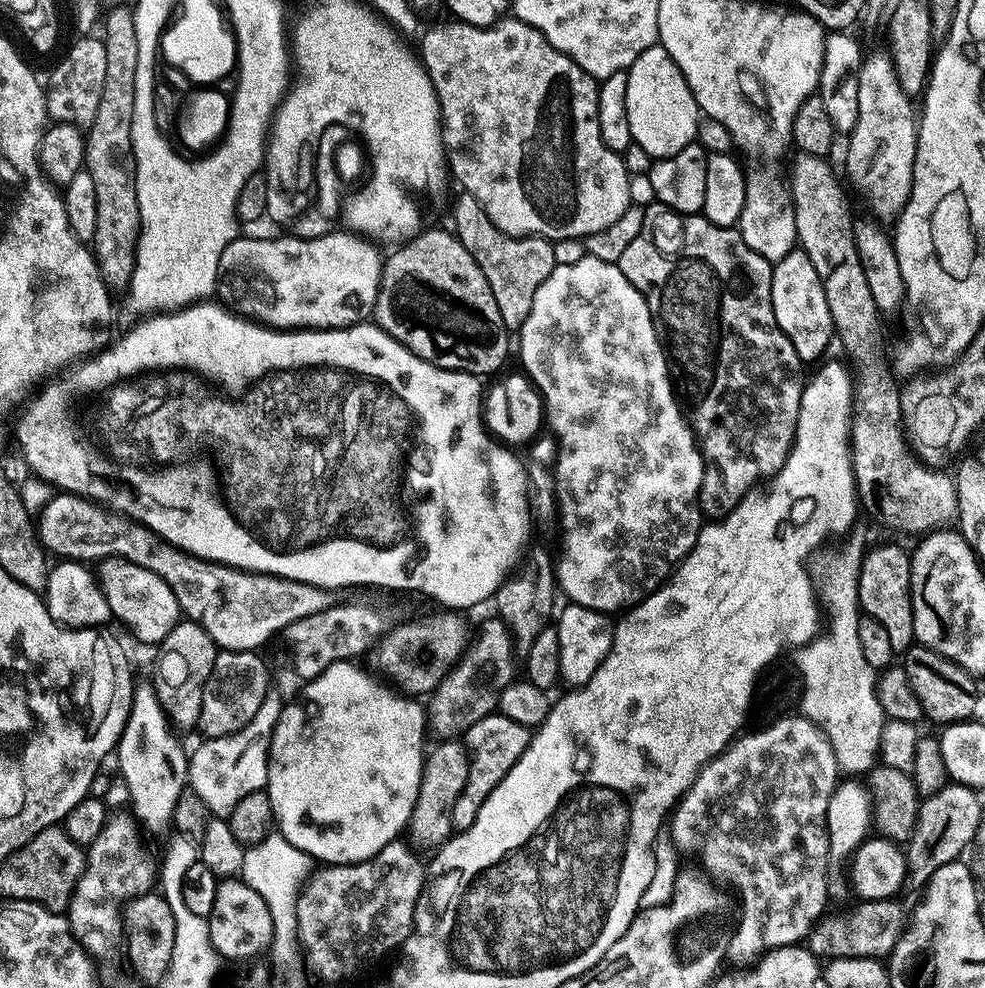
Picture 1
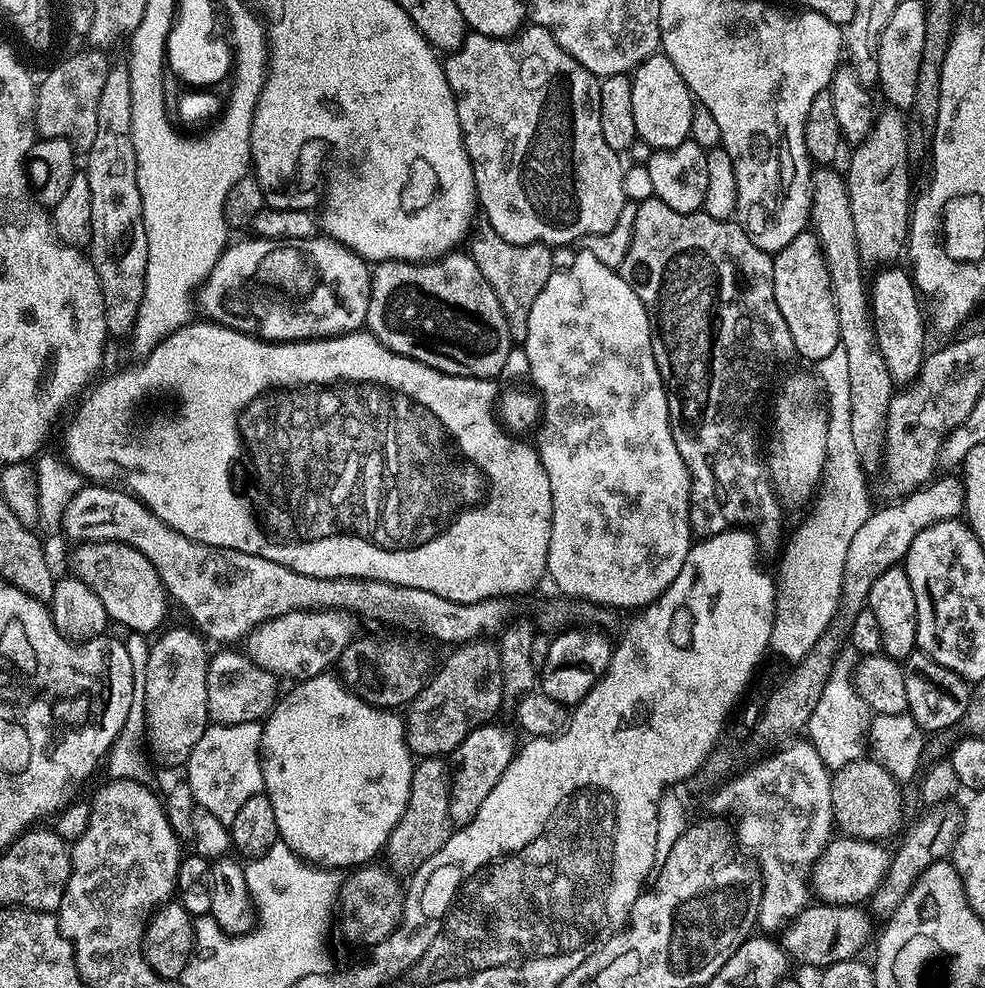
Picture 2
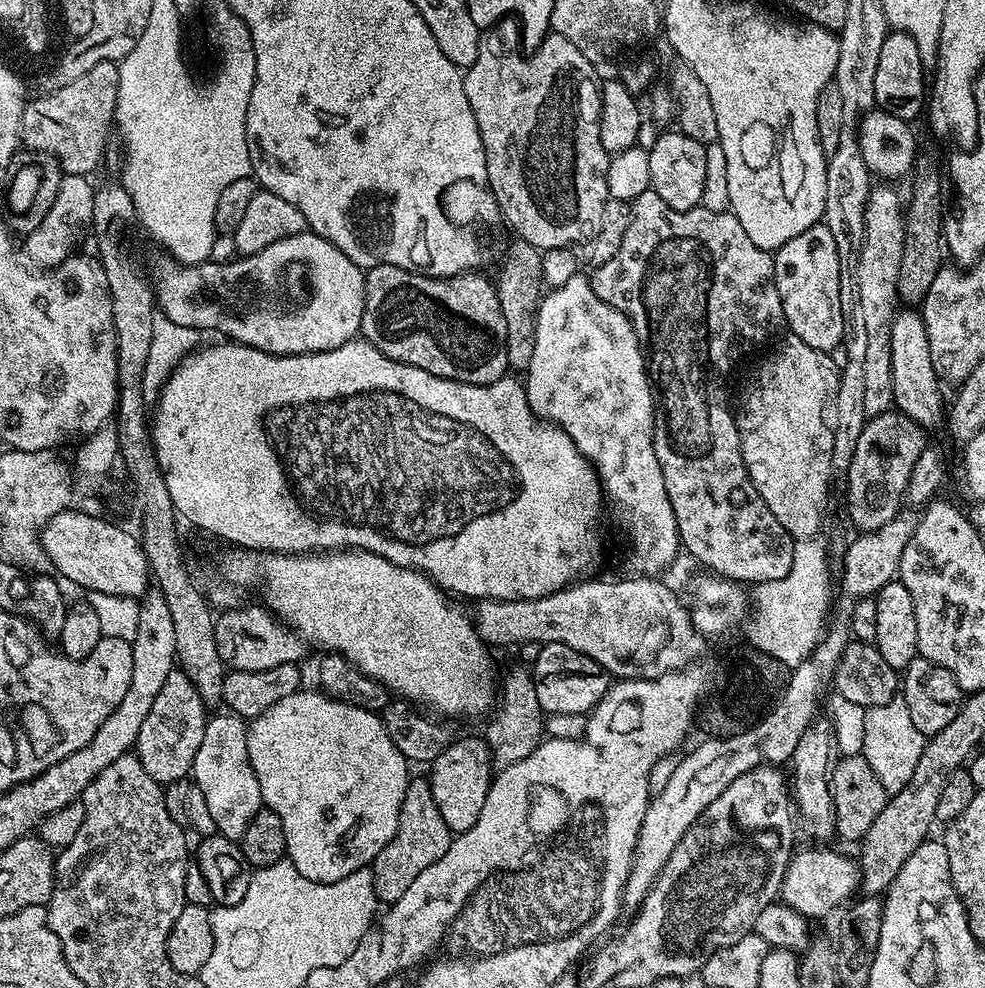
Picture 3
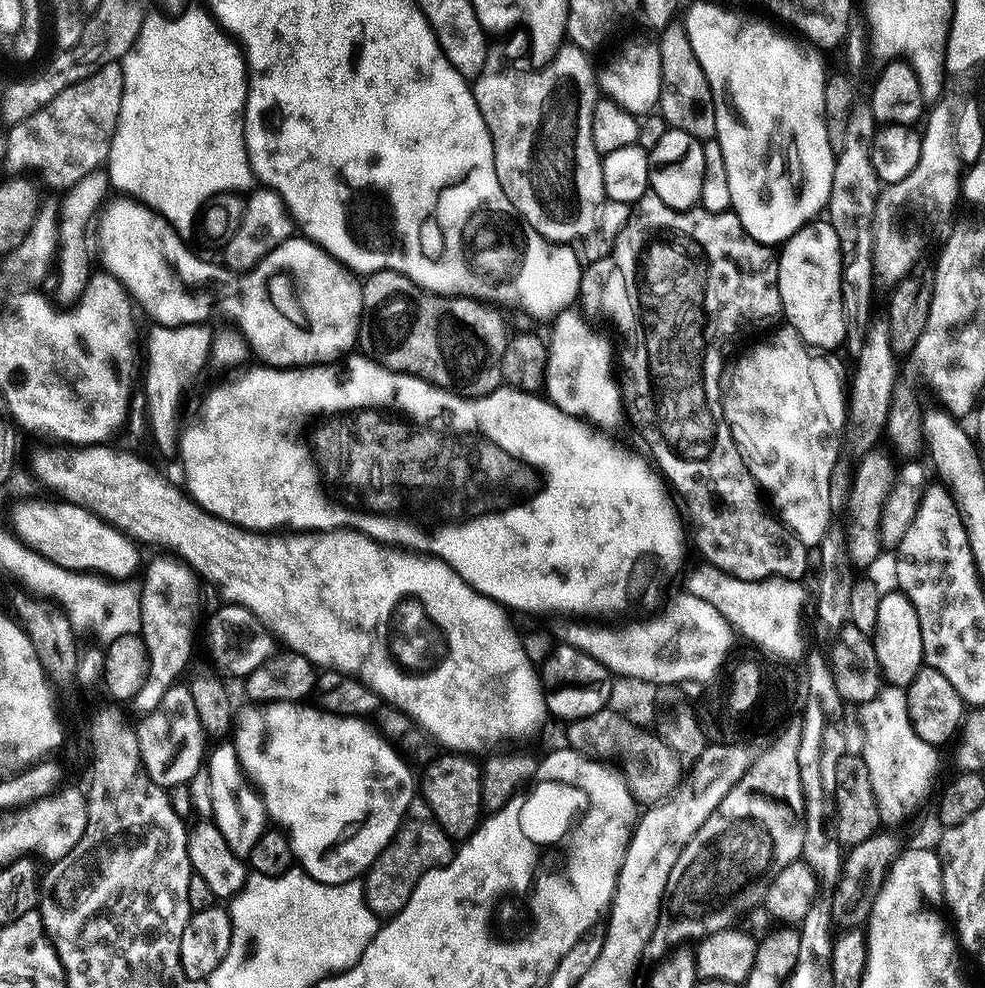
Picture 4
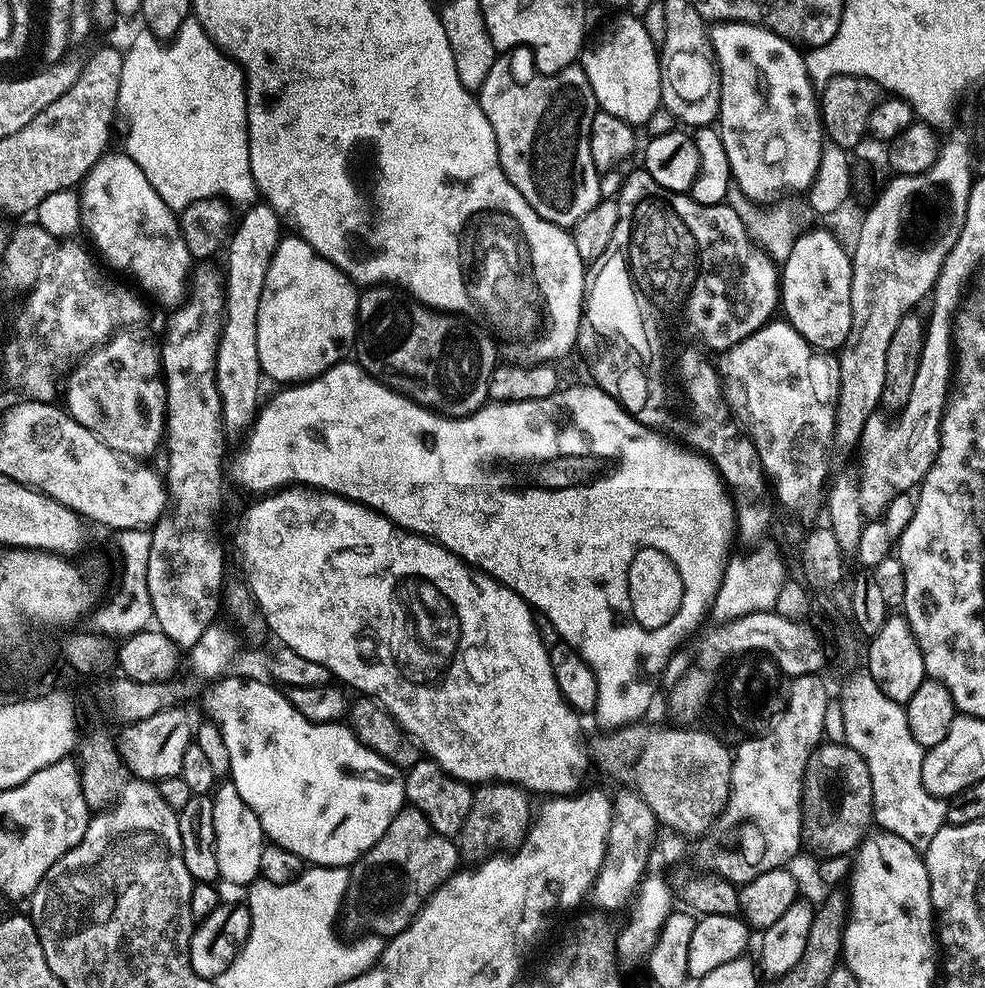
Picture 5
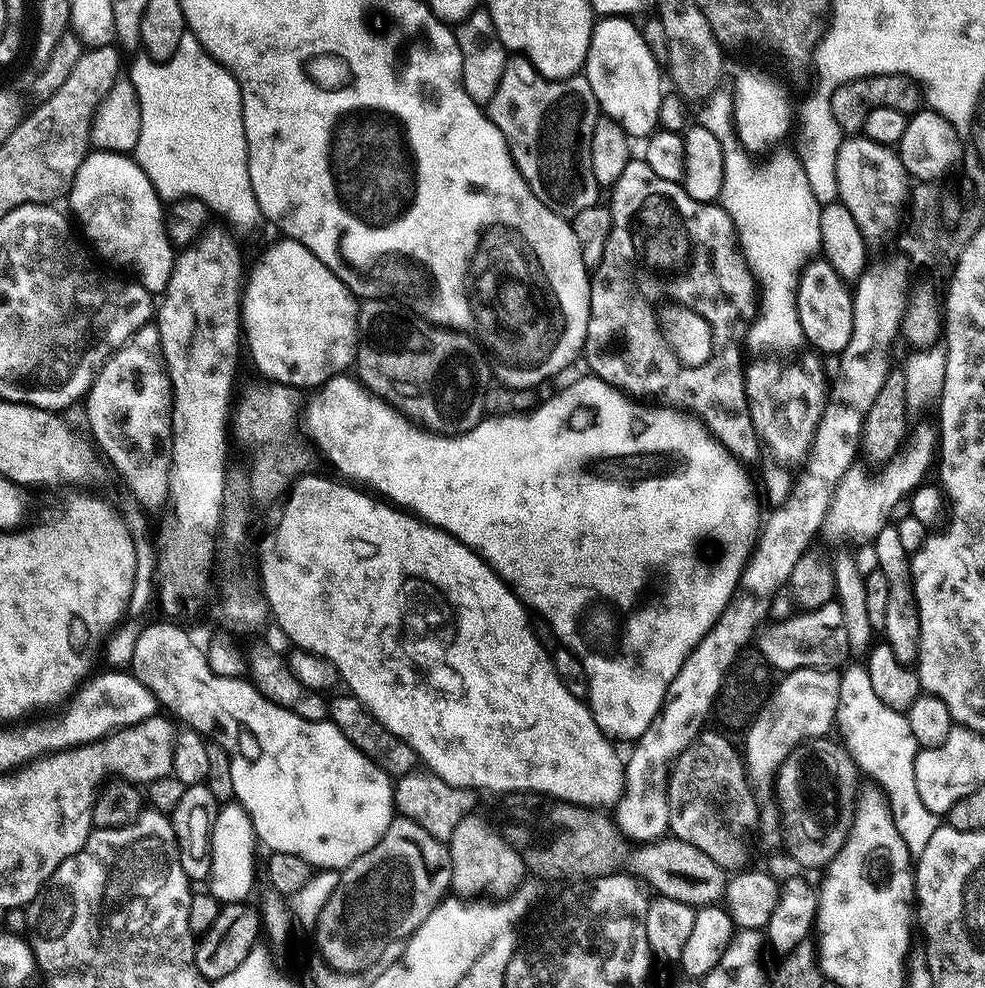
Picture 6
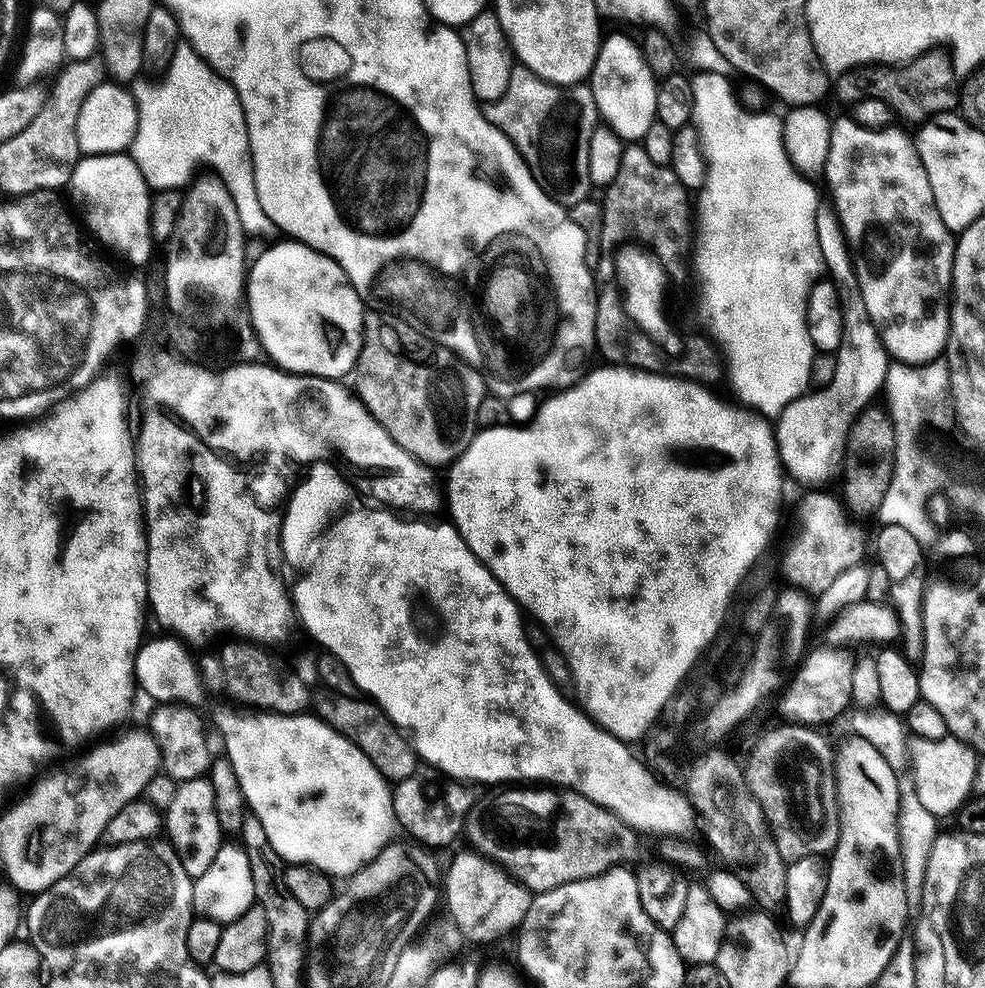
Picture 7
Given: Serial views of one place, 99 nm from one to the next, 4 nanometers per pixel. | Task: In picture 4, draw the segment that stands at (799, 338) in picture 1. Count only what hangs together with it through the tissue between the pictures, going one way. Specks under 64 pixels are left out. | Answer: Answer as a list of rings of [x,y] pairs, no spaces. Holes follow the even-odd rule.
[[[817,218],[803,224],[779,249],[780,311],[787,327],[793,328],[813,350],[832,350],[828,348],[840,348],[845,343],[848,324],[843,310],[842,280],[838,235],[827,219]]]

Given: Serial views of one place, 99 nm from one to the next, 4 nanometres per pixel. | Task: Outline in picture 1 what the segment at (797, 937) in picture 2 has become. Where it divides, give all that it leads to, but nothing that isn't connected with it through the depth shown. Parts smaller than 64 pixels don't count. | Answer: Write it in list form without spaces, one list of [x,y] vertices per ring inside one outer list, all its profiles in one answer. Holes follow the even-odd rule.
[[[899,899],[891,900],[860,900],[853,912],[844,912],[841,916],[825,915],[817,920],[815,927],[806,937],[806,947],[813,956],[838,960],[841,956],[871,956],[873,958],[887,957],[906,927],[906,908],[899,904]]]

